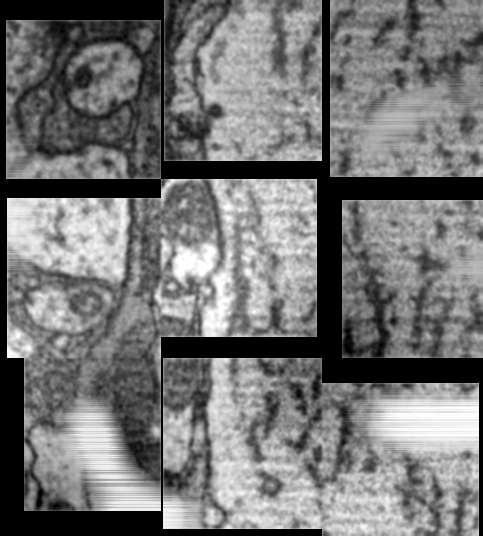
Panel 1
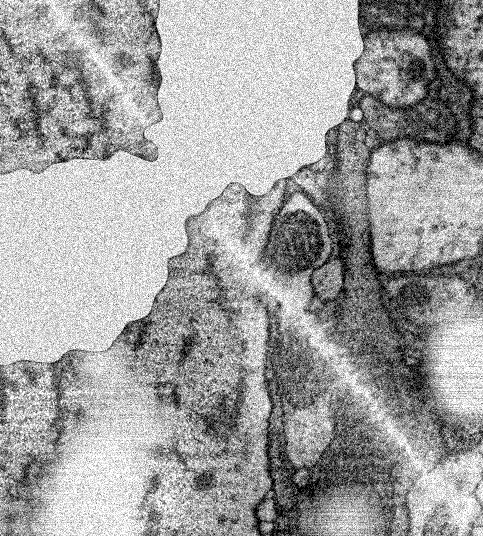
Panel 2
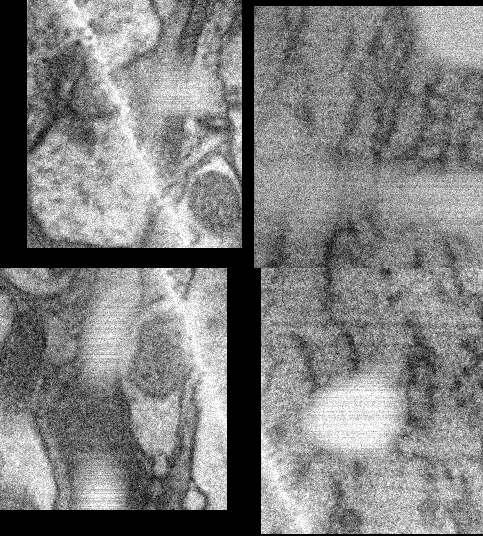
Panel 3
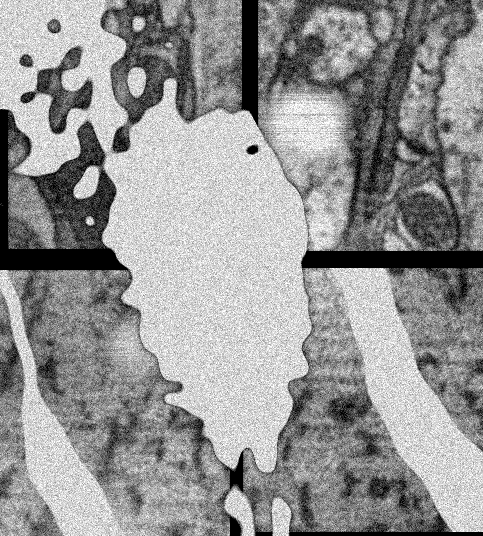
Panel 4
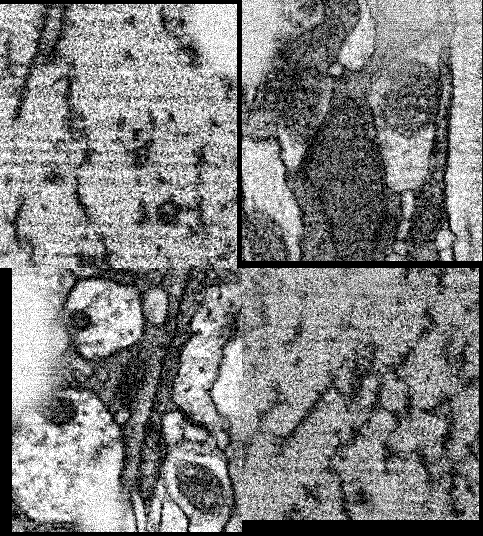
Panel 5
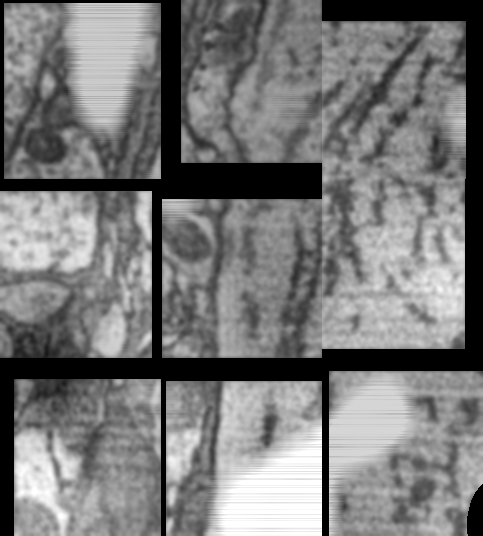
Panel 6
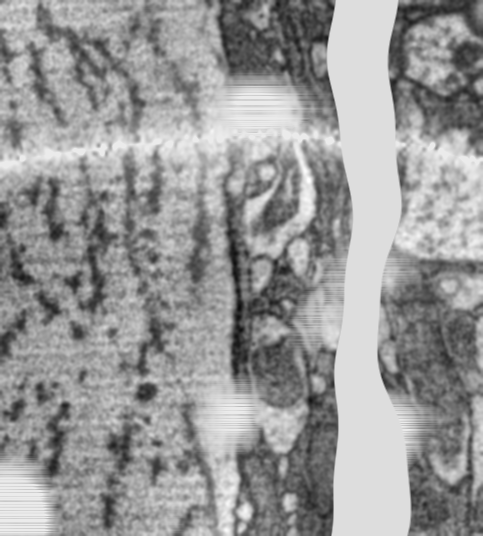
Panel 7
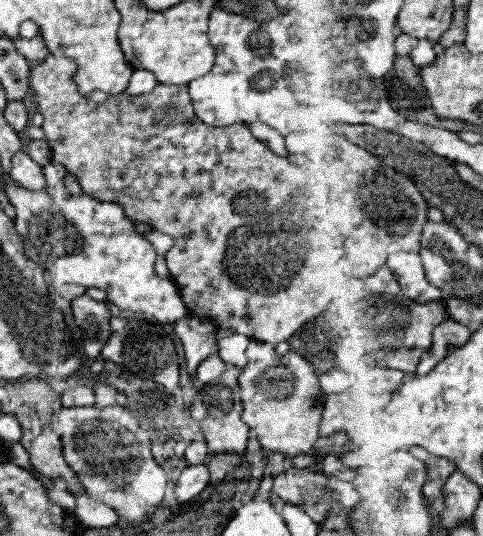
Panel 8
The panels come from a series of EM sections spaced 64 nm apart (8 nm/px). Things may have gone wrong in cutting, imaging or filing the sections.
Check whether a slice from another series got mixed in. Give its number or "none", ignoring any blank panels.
8

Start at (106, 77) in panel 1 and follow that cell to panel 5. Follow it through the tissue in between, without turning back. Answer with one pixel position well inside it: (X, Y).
(102, 317)

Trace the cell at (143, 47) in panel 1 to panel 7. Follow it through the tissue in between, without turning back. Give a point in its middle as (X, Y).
(320, 52)

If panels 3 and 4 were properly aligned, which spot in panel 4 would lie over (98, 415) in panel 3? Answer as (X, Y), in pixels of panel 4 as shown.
(94, 155)

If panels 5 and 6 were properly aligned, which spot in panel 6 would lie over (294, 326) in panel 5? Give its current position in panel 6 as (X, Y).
(319, 57)

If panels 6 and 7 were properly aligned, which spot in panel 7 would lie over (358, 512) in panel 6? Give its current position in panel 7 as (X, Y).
(94, 499)

